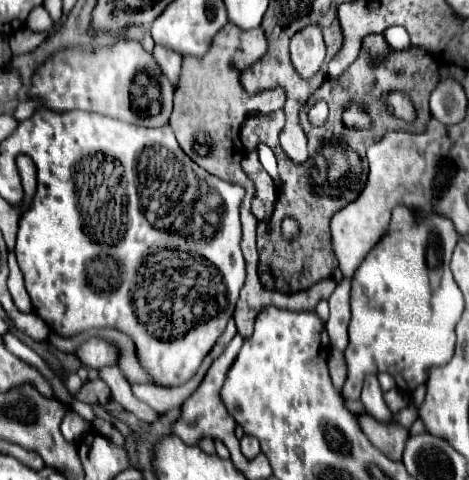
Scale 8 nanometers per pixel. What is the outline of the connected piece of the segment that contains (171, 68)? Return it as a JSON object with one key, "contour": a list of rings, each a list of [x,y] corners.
{"contour":[[[158,46],[154,48],[154,58],[156,62],[160,64],[164,76],[172,82],[172,86],[178,86],[178,80],[180,80],[180,64],[182,64],[182,56],[170,48],[164,48],[164,46]]]}

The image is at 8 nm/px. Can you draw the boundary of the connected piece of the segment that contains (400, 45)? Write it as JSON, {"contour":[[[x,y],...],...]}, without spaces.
{"contour":[[[392,26],[390,30],[384,32],[388,44],[394,48],[394,50],[408,50],[408,46],[412,46],[410,38],[408,38],[408,32],[400,26]]]}

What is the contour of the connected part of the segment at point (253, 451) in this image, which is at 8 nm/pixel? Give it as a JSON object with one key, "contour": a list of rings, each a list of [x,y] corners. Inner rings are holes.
{"contour":[[[244,436],[244,438],[240,440],[240,450],[242,450],[242,454],[244,454],[248,460],[254,460],[256,454],[260,452],[260,444],[258,444],[256,438]]]}

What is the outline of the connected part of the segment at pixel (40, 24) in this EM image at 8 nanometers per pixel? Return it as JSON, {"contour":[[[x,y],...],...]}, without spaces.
{"contour":[[[36,6],[26,20],[26,27],[34,32],[46,32],[54,28],[54,20],[44,6]]]}

